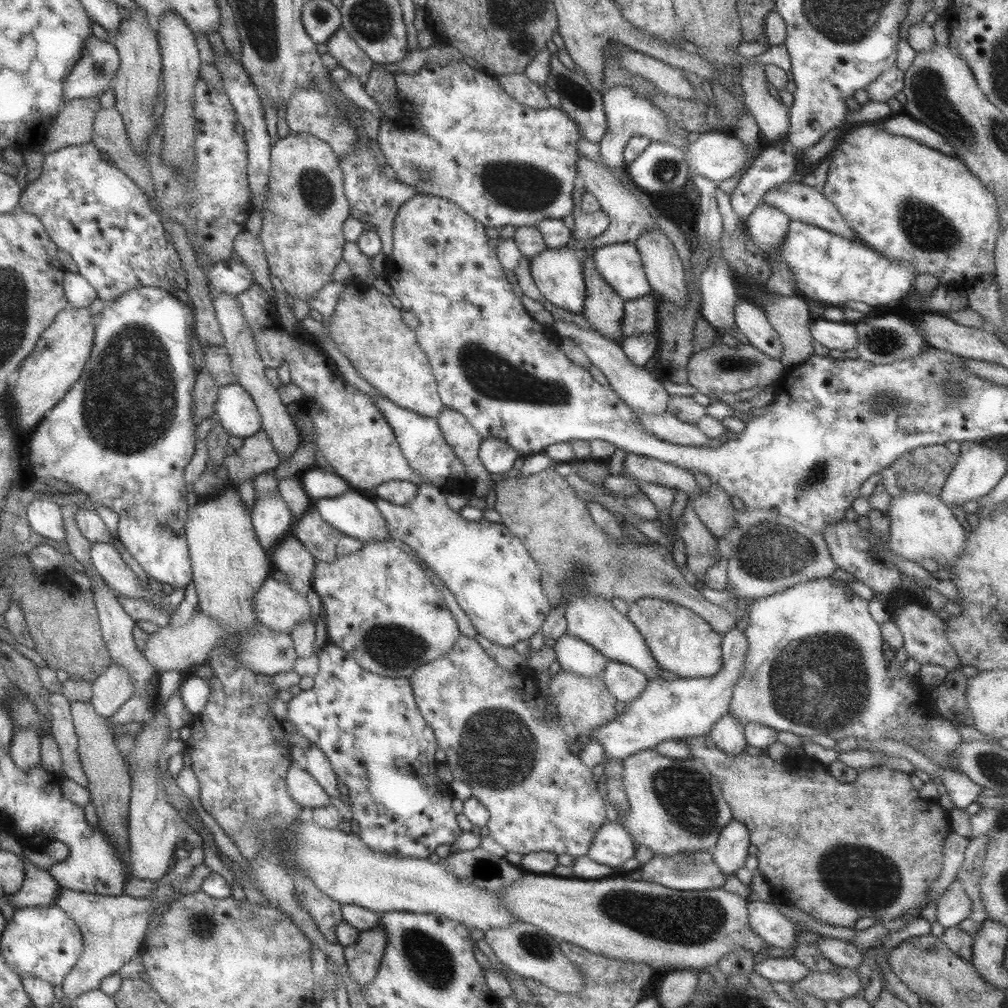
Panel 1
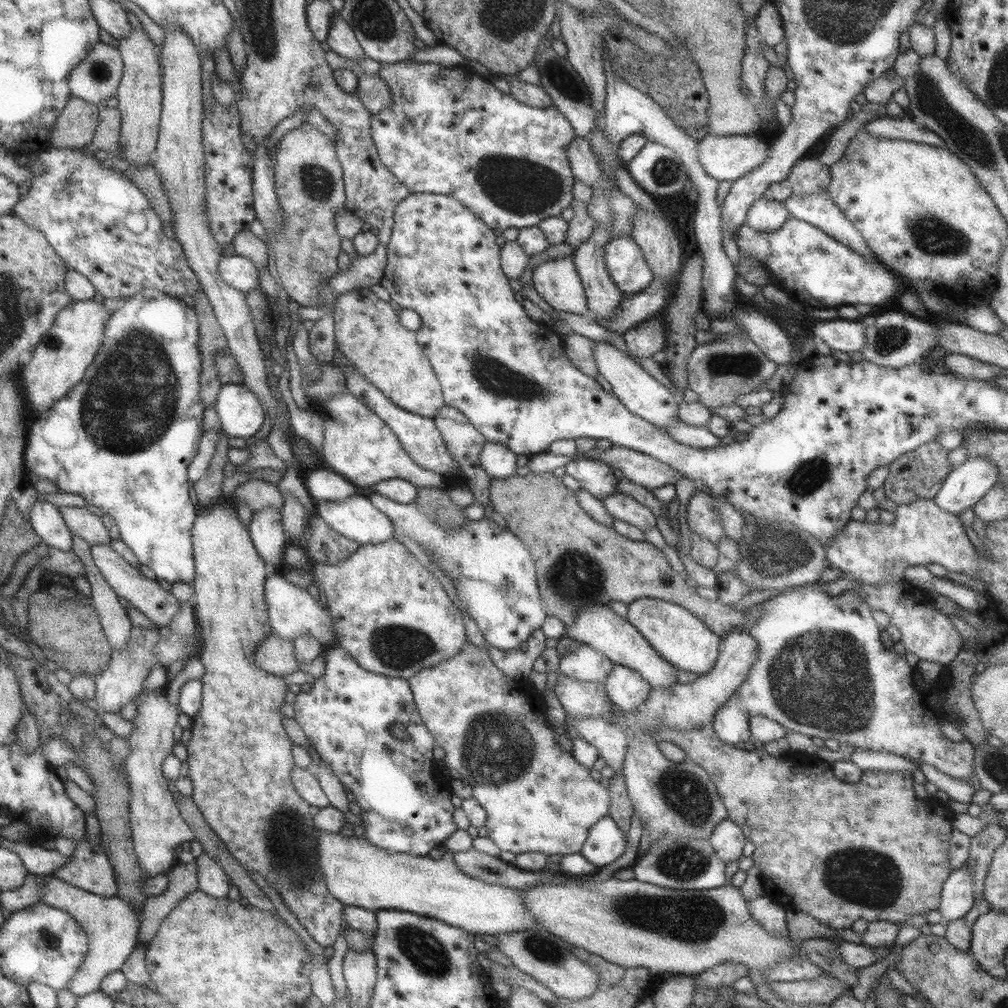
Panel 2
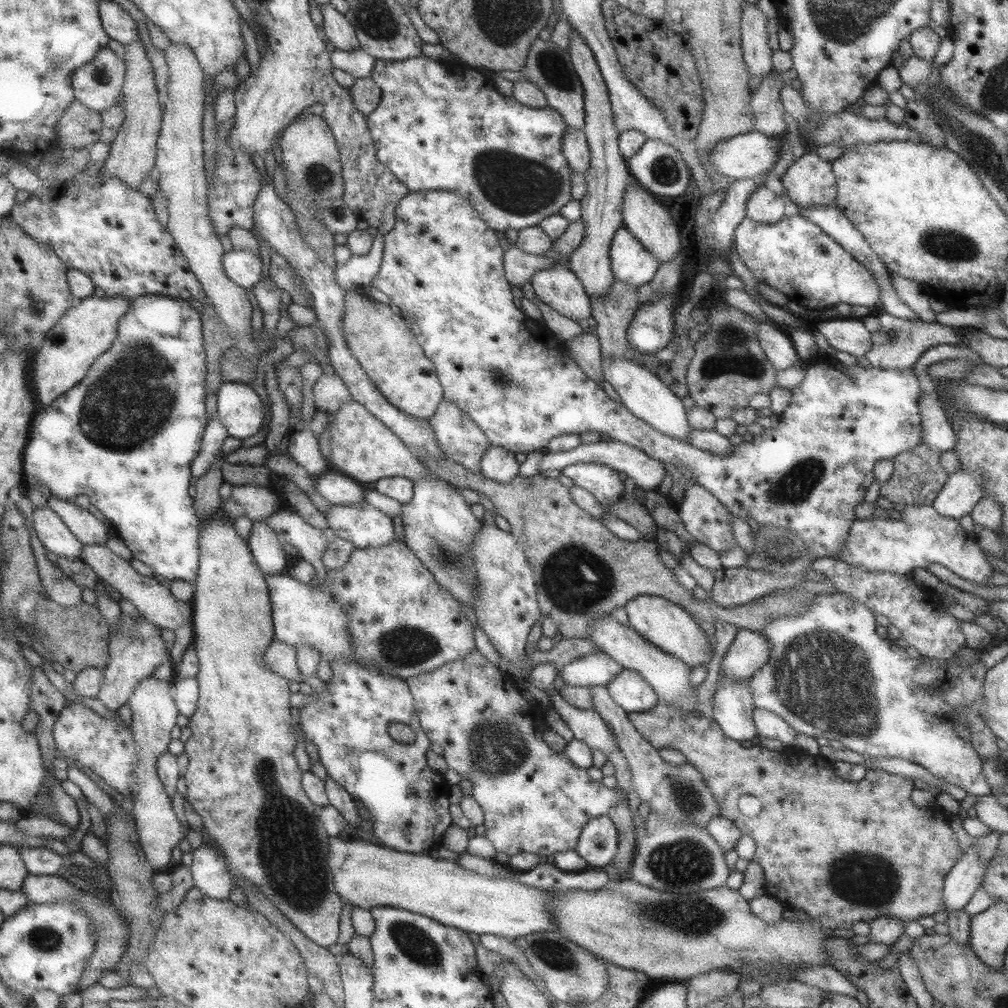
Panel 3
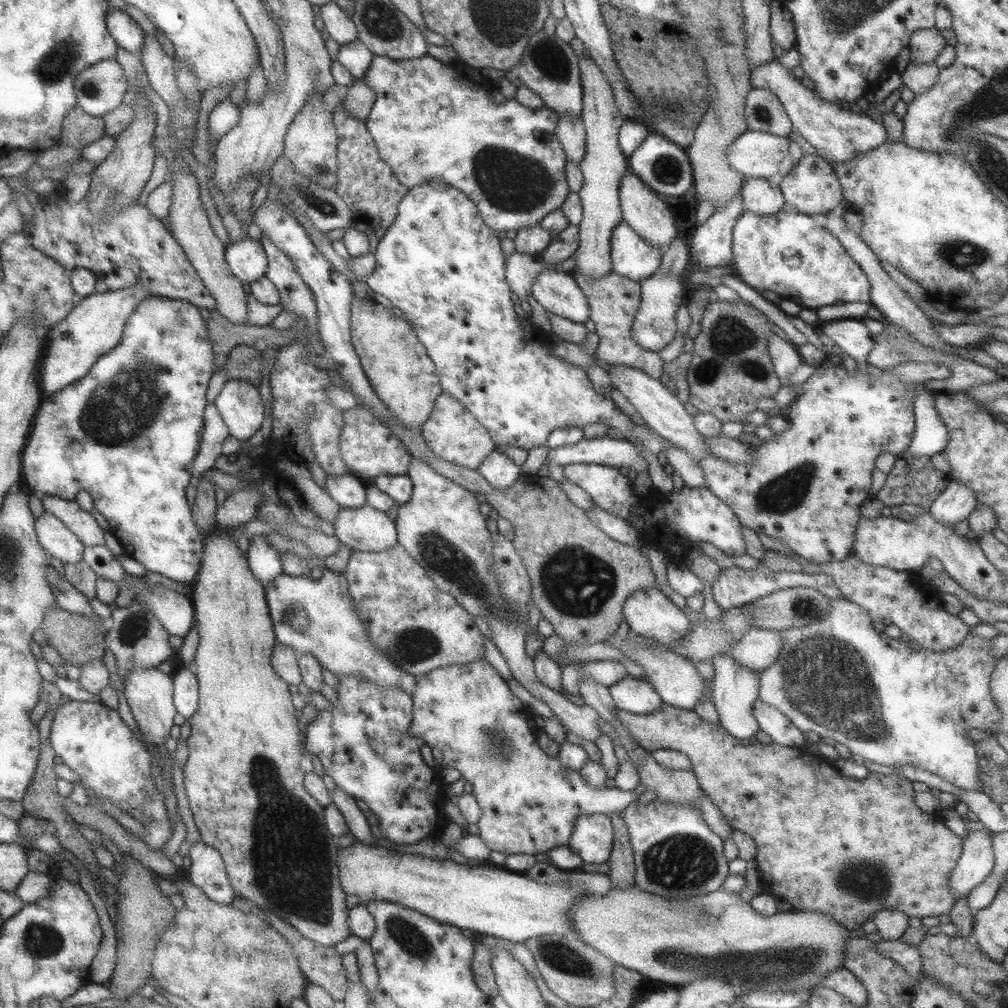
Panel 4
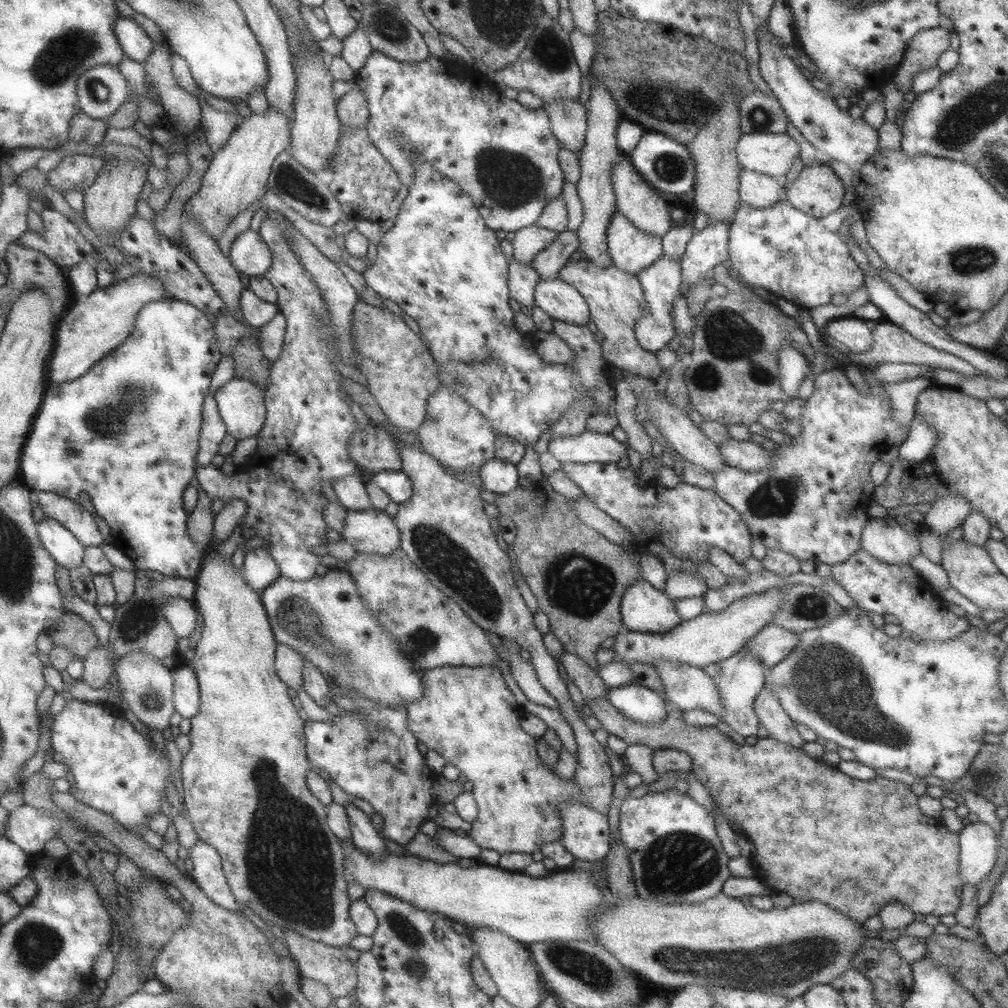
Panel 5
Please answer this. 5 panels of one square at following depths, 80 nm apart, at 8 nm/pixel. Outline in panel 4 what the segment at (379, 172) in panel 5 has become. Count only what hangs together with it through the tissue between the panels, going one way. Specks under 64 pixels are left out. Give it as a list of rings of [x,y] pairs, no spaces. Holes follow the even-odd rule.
[[[339,104],[333,111],[334,124],[339,143],[337,144],[337,183],[333,188],[344,202],[351,208],[354,220],[366,223],[372,228],[382,227],[384,230],[394,222],[398,205],[409,188],[404,186],[392,172],[390,165],[379,155],[375,140],[367,130],[365,121],[348,116]]]

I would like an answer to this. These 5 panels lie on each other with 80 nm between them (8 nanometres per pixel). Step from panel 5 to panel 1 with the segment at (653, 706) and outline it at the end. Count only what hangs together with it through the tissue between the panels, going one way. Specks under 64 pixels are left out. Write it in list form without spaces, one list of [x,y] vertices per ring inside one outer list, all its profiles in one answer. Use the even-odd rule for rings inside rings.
[[[617,660],[608,661],[602,677],[610,694],[626,706],[638,699],[649,683],[643,672]]]

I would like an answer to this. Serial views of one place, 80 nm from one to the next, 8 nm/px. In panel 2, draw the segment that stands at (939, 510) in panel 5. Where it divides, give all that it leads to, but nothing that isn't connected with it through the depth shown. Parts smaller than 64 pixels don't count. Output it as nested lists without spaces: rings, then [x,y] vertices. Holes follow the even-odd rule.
[[[968,456],[948,474],[933,501],[942,510],[960,515],[972,508],[998,482],[998,469],[989,458]]]

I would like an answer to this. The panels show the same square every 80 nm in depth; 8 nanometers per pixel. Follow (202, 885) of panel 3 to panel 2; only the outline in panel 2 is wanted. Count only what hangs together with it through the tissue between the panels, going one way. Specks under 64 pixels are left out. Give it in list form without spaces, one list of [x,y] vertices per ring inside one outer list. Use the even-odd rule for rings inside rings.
[[[200,854],[195,858],[198,872],[199,891],[212,896],[213,898],[227,899],[231,879],[226,871],[216,863],[216,860],[208,854]]]

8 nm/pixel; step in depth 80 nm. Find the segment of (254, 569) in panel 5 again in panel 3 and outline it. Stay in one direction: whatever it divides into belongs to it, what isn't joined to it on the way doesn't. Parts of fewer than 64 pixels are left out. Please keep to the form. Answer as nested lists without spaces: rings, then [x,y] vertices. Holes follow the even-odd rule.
[[[265,519],[256,520],[247,542],[254,562],[266,575],[285,572],[291,558],[282,549],[279,536],[265,523]]]

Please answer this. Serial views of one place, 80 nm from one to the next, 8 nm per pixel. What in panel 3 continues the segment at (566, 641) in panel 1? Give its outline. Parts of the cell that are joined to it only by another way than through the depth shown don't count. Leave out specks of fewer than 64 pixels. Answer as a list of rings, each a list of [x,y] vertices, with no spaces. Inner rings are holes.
[[[593,652],[559,669],[559,682],[576,687],[606,687],[622,669],[623,666],[606,653]]]

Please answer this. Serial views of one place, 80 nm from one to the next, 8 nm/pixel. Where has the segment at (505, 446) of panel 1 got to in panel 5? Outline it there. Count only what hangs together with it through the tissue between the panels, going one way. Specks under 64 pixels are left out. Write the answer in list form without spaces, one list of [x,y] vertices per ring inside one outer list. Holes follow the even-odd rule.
[[[493,458],[485,462],[479,471],[485,490],[496,494],[508,494],[519,486],[519,475],[516,464]]]

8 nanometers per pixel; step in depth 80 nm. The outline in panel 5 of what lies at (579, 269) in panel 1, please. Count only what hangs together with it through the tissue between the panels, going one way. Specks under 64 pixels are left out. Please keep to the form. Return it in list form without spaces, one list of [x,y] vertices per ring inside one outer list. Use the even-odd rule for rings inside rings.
[[[559,276],[554,278],[541,278],[535,288],[535,306],[539,306],[554,320],[561,320],[568,324],[584,326],[591,319],[591,312],[586,299],[565,280]]]

